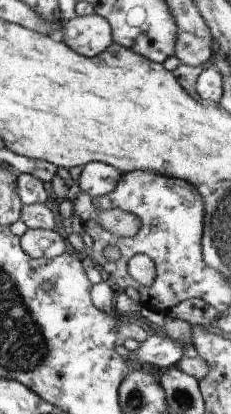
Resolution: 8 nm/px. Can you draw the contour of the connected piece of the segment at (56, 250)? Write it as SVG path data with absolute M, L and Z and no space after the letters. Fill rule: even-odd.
M46 228L28 229L21 236L21 244L26 253L33 258L54 259L68 249L68 245L60 233Z

